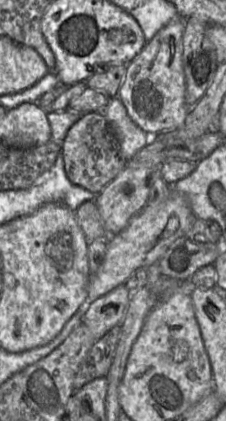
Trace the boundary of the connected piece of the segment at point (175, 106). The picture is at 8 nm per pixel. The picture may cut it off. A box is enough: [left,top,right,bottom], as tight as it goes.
[113,17,190,133]

